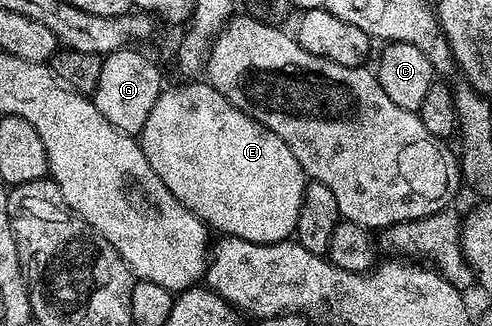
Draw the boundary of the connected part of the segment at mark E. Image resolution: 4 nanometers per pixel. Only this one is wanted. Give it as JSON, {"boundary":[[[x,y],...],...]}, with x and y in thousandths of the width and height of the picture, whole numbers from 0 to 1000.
{"boundary":[[[461,307],[443,325],[443,337],[423,362],[423,368],[317,368],[317,528],[337,555],[346,595],[362,607],[386,647],[398,653],[402,672],[415,678],[425,702],[447,709],[455,724],[482,724],[500,742],[524,742],[526,748],[565,748],[571,736],[587,733],[600,715],[606,681],[606,644],[614,632],[614,595],[622,543],[606,485],[589,460],[589,448],[565,411],[557,411],[549,396],[535,393],[520,377],[516,362],[498,356],[474,331],[470,313]]]}

